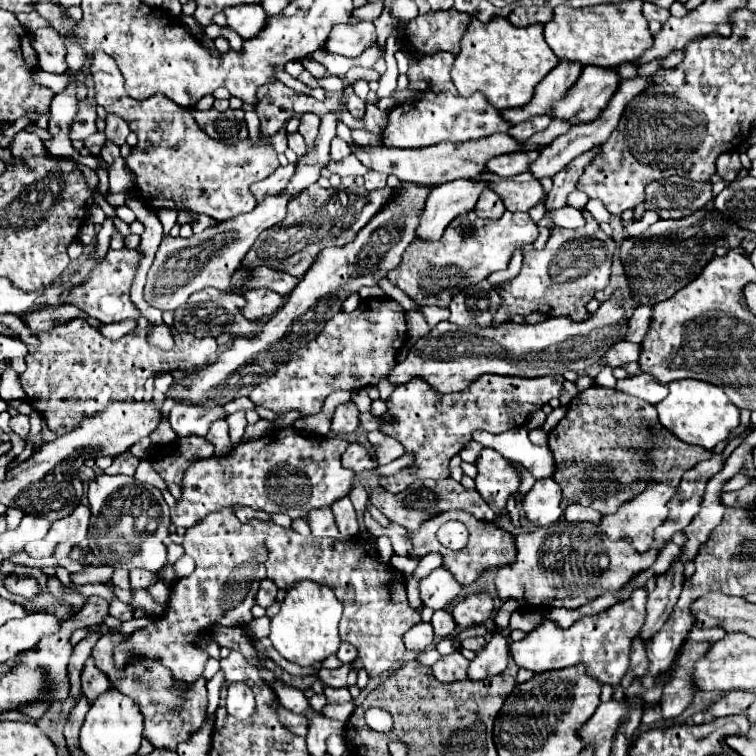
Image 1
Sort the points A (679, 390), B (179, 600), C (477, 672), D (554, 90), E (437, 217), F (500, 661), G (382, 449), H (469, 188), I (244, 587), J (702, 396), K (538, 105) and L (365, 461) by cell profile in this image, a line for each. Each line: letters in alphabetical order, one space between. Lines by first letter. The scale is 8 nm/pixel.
A J
B I
C F
D K
E H
G
L

